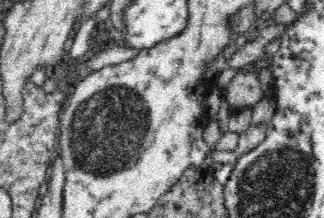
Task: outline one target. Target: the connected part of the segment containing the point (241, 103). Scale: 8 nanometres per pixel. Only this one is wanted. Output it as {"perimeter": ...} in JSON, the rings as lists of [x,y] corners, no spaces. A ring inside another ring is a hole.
{"perimeter":[[[261,55],[252,61],[245,69],[238,69],[237,73],[231,77],[227,88],[222,89],[222,98],[225,98],[231,113],[244,110],[254,106],[264,95],[261,89],[263,82],[259,80],[259,74],[264,73],[266,68],[272,69],[272,63],[267,67],[261,61]]]}

